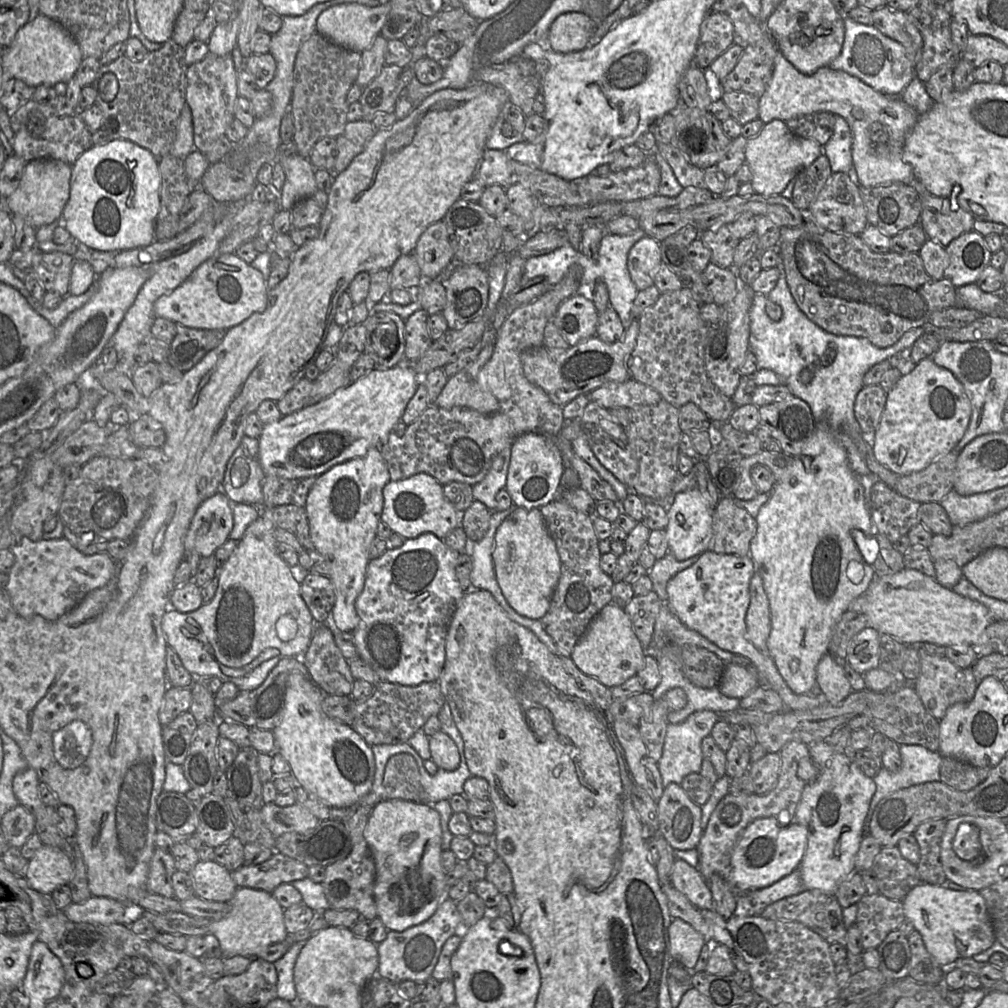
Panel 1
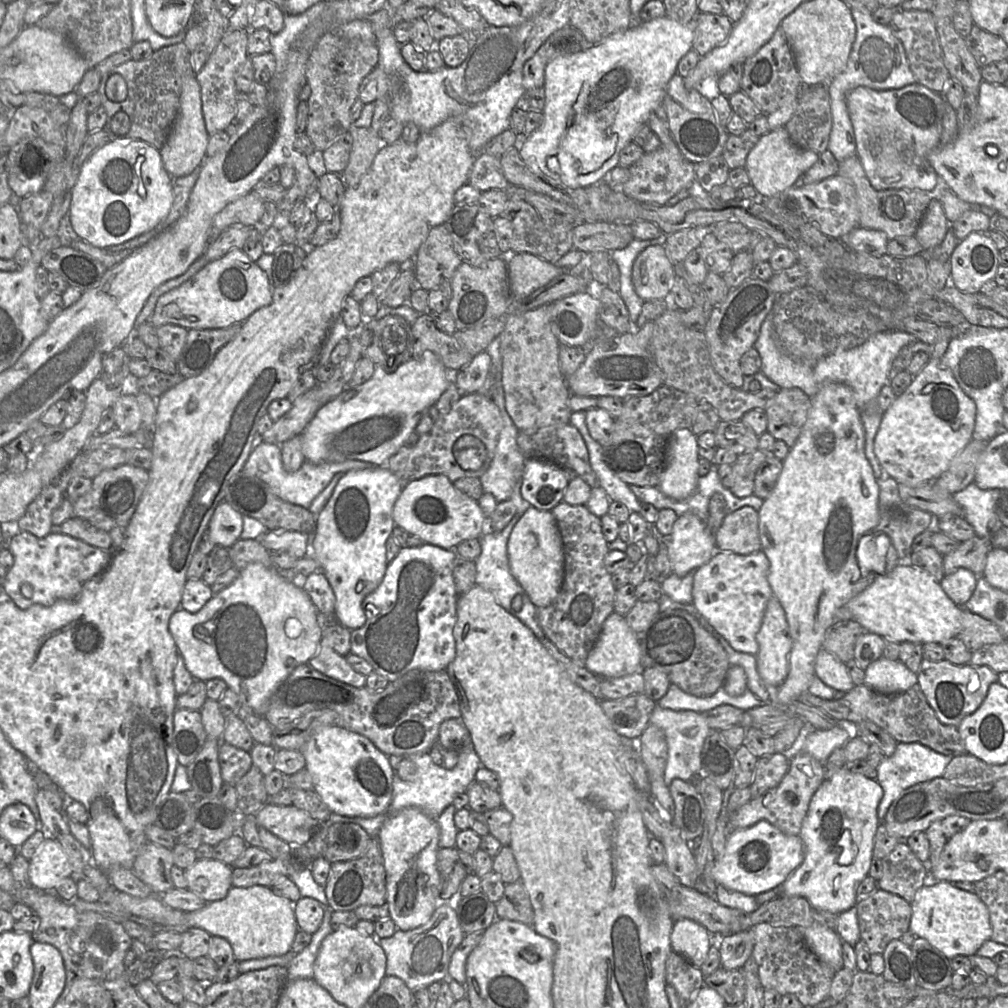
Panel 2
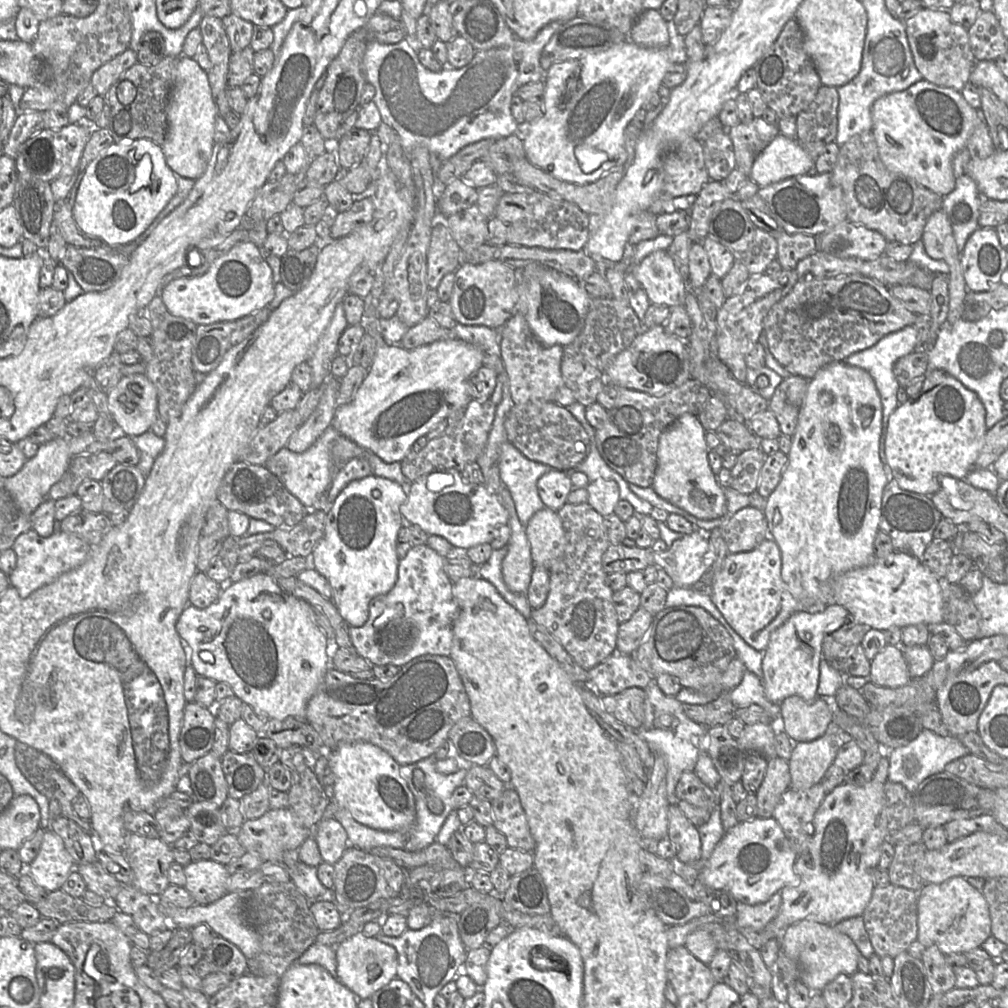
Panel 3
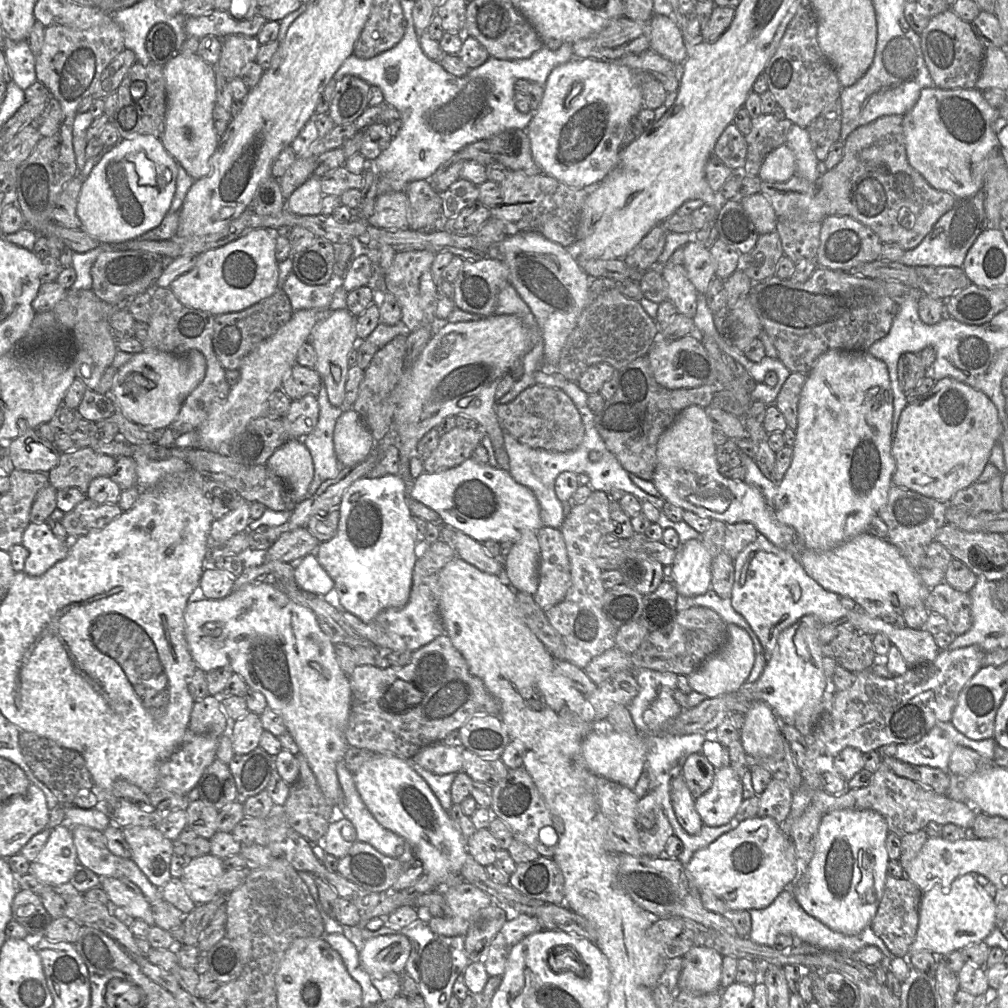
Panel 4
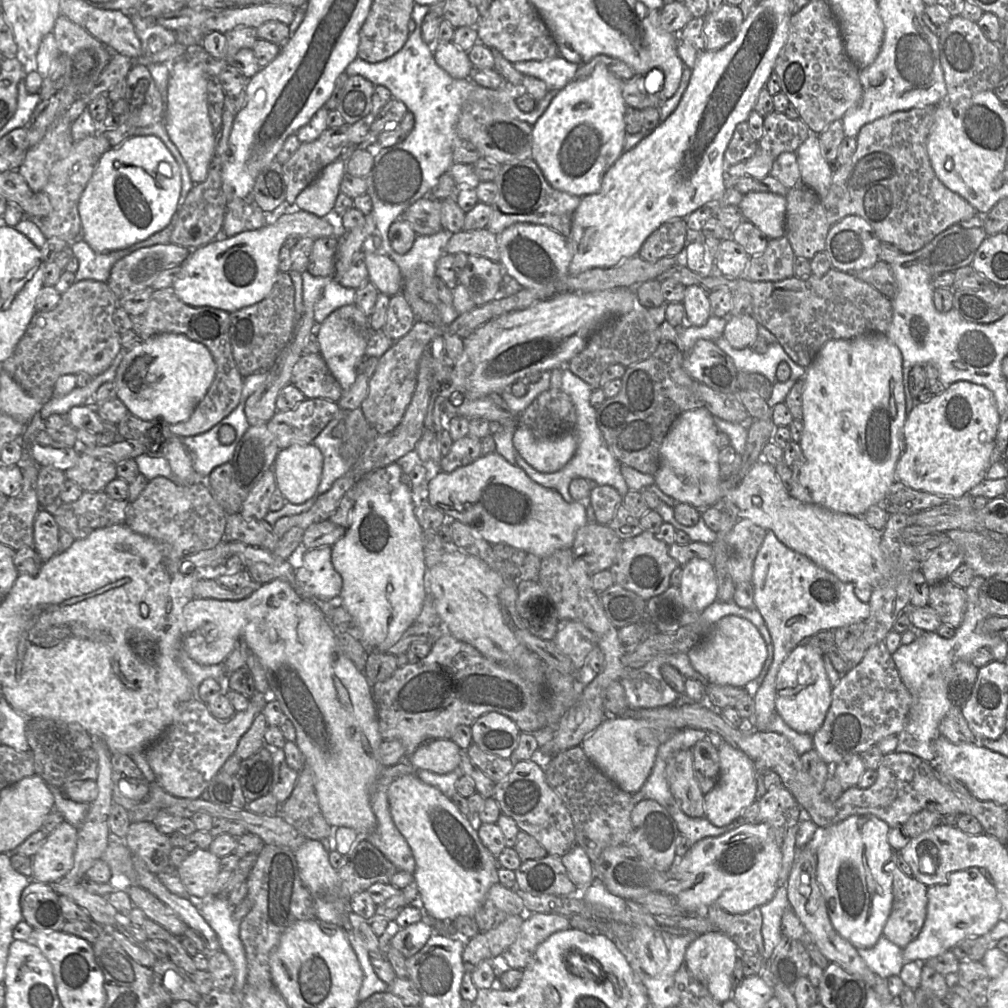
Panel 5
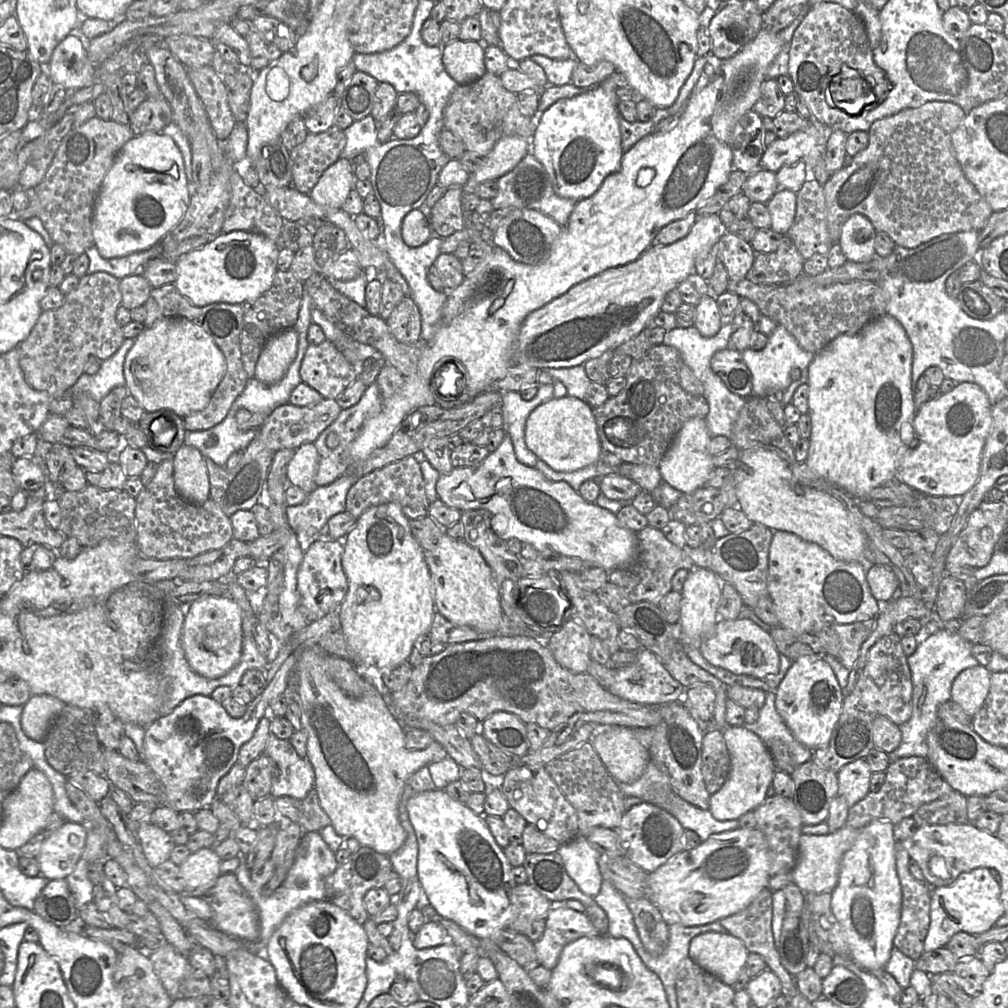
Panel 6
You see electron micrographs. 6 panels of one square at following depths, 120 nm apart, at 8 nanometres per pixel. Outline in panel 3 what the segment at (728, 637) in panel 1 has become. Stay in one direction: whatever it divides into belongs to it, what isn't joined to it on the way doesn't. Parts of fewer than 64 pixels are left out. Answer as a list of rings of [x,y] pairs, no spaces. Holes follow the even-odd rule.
[[[770,537],[750,551],[728,553],[710,586],[710,597],[727,623],[752,648],[764,652],[770,634],[793,613],[821,611],[815,602],[798,602],[781,578],[781,553]]]

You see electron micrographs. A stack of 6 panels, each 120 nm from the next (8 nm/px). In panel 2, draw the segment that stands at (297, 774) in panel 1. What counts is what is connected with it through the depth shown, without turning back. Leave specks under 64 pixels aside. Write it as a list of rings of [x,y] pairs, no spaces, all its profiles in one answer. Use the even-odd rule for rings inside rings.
[[[338,725],[320,726],[300,748],[314,791],[331,813],[346,817],[388,815],[393,795],[393,770],[383,752],[365,736]]]

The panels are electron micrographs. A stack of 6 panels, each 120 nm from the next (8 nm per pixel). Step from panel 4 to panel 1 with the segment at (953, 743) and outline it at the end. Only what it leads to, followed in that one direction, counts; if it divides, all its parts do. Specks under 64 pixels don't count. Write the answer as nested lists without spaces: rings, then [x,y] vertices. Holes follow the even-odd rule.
[[[900,745],[902,765],[897,772],[890,772],[882,767],[873,779],[876,791],[872,797],[869,811],[864,821],[863,835],[869,834],[872,814],[884,797],[911,786],[940,781],[940,768],[943,757],[919,745]]]

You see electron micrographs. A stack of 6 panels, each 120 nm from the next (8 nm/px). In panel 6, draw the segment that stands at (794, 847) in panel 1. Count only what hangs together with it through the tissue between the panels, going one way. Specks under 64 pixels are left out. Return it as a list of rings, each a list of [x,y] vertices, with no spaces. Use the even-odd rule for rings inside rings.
[[[737,828],[712,834],[700,845],[672,856],[649,874],[648,897],[671,920],[685,926],[697,926],[719,921],[745,909],[768,886],[770,851],[764,834],[758,829]]]

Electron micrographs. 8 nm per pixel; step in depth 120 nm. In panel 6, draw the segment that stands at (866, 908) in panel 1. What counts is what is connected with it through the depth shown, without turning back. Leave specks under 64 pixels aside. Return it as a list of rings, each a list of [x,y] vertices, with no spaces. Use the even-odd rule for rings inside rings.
[[[896,842],[894,846],[896,870],[902,889],[902,907],[900,924],[894,937],[894,946],[906,956],[917,960],[924,952],[924,941],[930,926],[931,891],[926,881],[918,881],[909,871],[910,856],[903,847],[902,842]]]

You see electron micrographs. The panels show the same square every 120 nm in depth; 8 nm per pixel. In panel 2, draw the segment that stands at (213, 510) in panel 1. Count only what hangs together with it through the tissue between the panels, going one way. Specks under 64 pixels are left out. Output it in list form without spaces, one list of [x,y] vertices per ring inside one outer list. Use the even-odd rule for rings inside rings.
[[[222,501],[209,522],[208,533],[216,546],[230,548],[241,539],[243,531],[243,515],[229,503]]]

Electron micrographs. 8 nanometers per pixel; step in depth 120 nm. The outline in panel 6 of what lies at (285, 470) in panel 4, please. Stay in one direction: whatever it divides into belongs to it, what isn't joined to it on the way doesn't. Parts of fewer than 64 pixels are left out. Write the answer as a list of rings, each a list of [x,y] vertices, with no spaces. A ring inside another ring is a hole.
[[[314,443],[302,444],[295,450],[286,470],[286,479],[290,485],[300,487],[310,494],[317,486],[315,476],[318,470],[319,454]]]

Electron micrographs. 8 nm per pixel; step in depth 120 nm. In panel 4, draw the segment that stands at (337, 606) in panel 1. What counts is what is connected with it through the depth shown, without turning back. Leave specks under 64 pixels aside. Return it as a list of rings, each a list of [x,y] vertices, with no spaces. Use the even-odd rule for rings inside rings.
[[[399,475],[359,478],[344,492],[339,512],[340,519],[335,536],[320,543],[314,553],[334,582],[340,610],[368,623],[385,609],[405,606],[409,600],[413,570],[419,556],[417,527],[407,504],[405,481]]]

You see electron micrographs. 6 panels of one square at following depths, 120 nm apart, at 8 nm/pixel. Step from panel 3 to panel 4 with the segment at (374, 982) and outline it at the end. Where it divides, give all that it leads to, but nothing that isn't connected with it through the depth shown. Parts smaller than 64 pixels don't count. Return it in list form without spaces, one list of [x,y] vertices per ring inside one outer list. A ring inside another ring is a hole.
[[[386,934],[364,942],[359,950],[361,966],[372,976],[374,973],[404,970],[411,953],[411,942],[403,934]]]

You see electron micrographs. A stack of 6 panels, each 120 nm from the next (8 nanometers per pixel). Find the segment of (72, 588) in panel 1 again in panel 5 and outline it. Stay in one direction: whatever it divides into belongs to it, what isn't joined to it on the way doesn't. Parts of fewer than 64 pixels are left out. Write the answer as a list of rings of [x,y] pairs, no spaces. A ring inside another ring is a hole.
[[[41,508],[35,517],[33,548],[42,562],[60,552],[59,526],[54,515],[45,508]]]

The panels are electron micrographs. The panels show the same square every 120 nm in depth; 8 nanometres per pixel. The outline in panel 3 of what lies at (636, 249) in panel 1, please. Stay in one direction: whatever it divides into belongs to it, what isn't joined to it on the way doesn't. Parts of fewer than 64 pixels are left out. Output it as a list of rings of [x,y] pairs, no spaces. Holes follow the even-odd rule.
[[[665,250],[652,252],[630,271],[646,293],[649,301],[669,308],[682,306],[687,294],[687,282]]]

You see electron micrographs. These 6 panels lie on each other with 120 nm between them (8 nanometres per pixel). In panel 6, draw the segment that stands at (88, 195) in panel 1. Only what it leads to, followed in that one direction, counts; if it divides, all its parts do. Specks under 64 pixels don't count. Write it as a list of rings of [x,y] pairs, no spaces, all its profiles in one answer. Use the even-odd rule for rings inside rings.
[[[146,132],[127,141],[105,175],[93,205],[94,246],[105,259],[143,251],[174,228],[189,202],[183,156],[174,140],[162,132]]]

